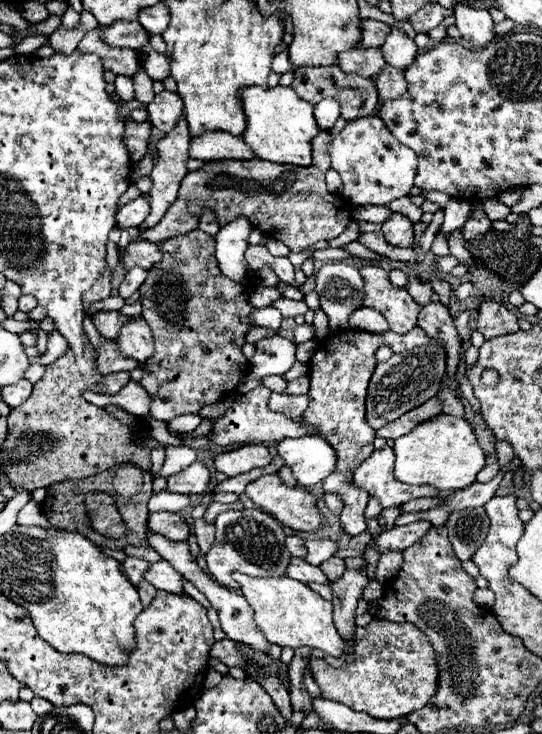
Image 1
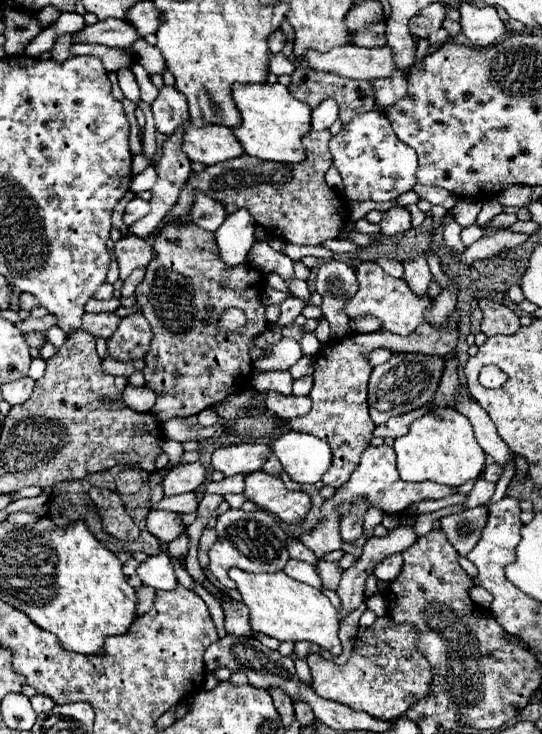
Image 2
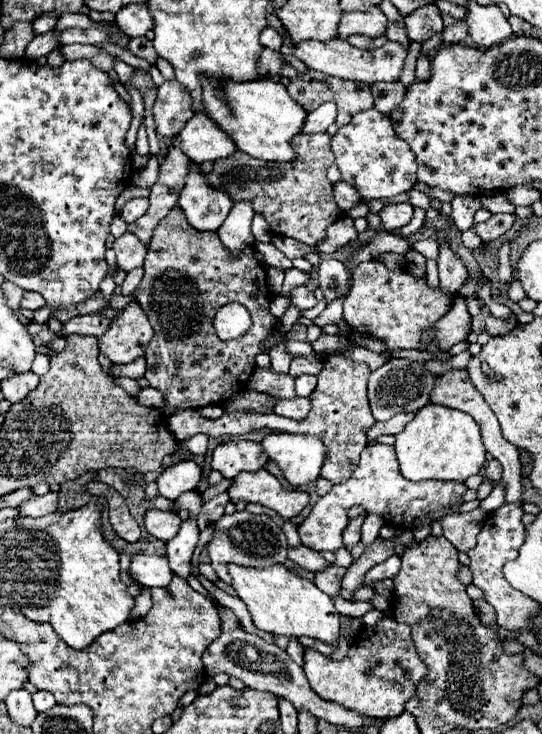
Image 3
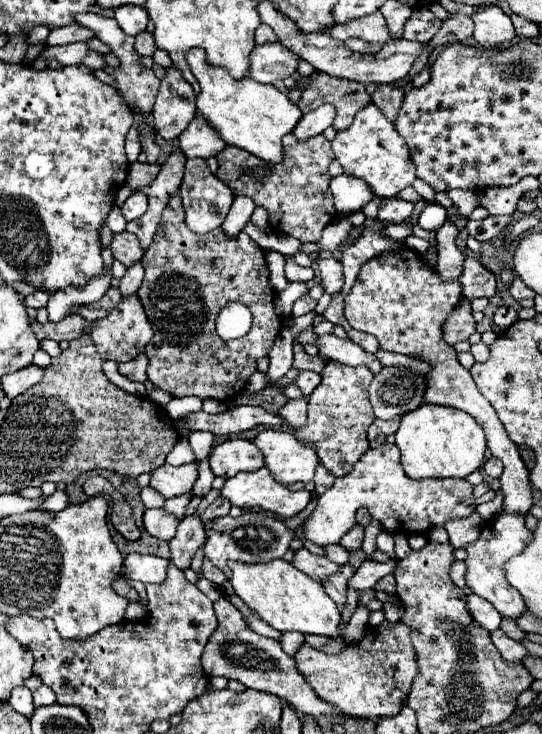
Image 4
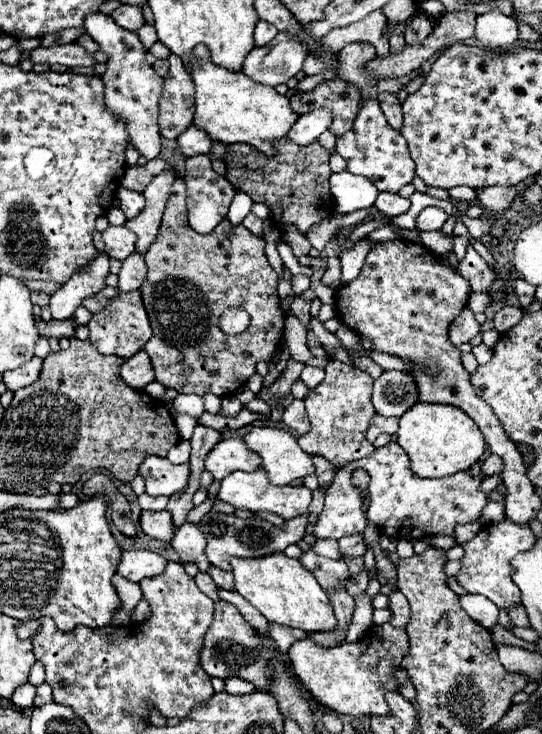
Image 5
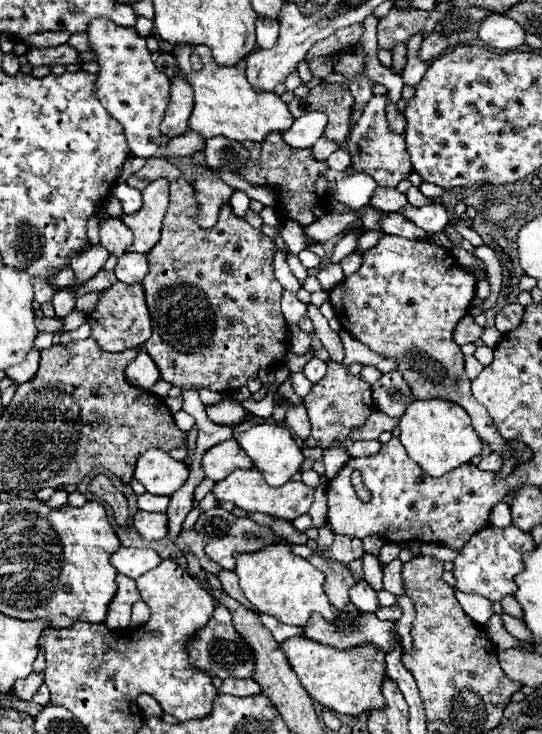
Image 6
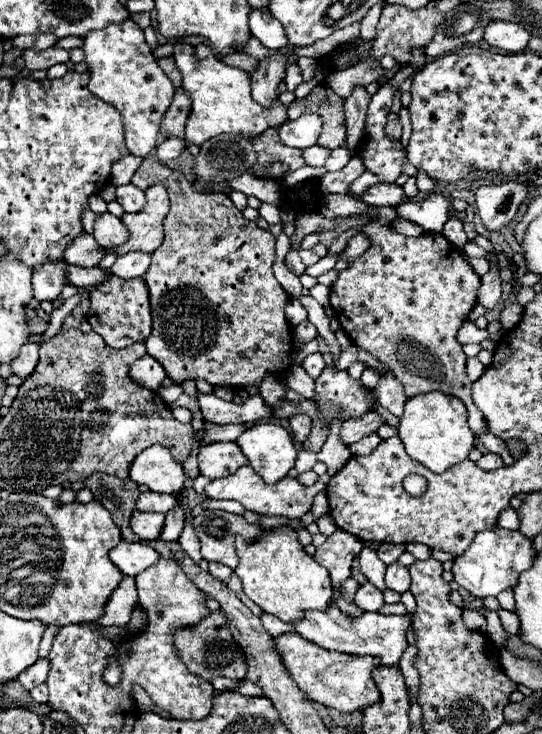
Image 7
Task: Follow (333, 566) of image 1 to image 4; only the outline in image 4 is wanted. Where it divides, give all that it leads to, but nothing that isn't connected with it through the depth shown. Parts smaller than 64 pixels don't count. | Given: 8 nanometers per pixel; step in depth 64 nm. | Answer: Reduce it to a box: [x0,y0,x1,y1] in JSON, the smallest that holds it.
[322,564,354,608]

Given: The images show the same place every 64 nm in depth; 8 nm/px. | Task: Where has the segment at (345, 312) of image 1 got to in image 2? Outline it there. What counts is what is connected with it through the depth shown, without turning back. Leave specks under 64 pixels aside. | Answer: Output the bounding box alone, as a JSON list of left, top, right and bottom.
[316,260,358,338]

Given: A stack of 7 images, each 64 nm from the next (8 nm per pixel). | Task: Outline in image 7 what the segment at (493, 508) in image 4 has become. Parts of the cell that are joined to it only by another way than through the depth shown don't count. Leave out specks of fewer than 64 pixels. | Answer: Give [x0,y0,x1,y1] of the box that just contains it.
[498,508,520,530]

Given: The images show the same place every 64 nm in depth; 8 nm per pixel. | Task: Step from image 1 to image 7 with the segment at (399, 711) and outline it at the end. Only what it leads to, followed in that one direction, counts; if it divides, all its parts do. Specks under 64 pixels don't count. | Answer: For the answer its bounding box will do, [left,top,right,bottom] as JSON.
[274,632,380,712]

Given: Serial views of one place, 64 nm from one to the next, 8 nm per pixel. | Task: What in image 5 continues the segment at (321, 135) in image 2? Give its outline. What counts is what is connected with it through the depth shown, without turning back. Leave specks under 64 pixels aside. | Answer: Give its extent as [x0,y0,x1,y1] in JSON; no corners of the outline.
[226,136,332,234]

